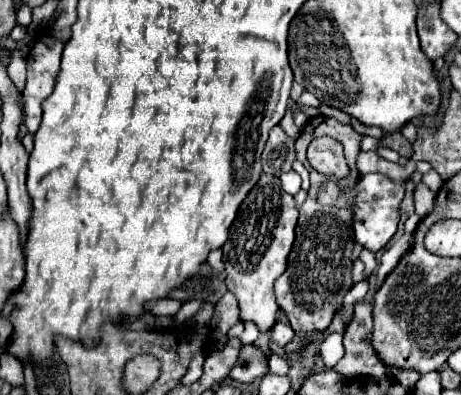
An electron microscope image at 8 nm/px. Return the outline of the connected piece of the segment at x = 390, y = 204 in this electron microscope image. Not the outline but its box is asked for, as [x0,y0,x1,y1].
[317,173,405,253]

